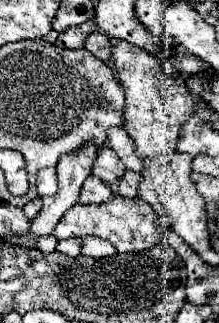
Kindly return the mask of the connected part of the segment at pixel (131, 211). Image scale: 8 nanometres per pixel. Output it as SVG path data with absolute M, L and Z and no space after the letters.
M115 196L109 204L101 204L101 206L97 206L97 204L91 204L91 206L75 204L59 220L53 234L57 236L57 240L65 240L71 236L79 236L79 238L99 236L99 238L111 242L119 252L149 250L149 248L153 248L153 244L161 242L161 238L163 238L163 232L157 224L157 216L155 216L153 208L141 198L123 198L123 196Z

